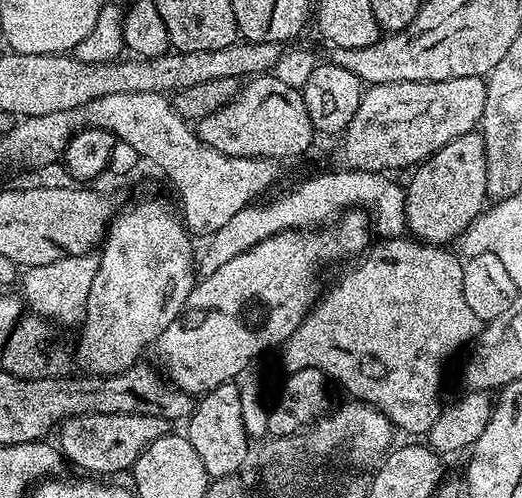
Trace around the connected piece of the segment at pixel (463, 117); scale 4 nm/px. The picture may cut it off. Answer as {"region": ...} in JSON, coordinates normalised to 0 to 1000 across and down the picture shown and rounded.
{"region":[[[923,155],[860,157],[833,165],[749,165],[705,173],[684,225],[676,231],[646,307],[651,327],[667,341],[745,347],[749,339],[778,339],[808,329],[830,305],[841,303],[877,273],[895,271],[912,261],[923,245],[929,195],[933,193],[931,161]]]}

